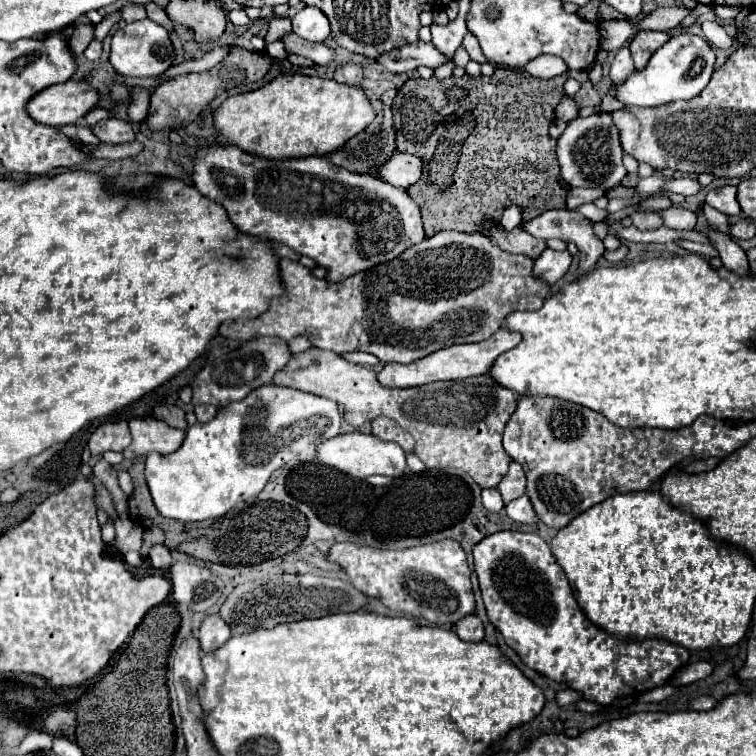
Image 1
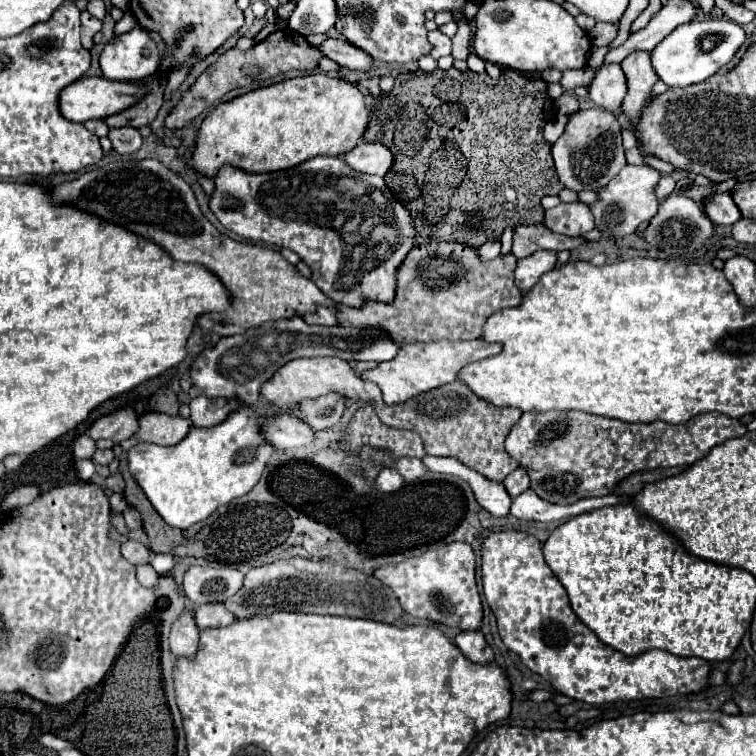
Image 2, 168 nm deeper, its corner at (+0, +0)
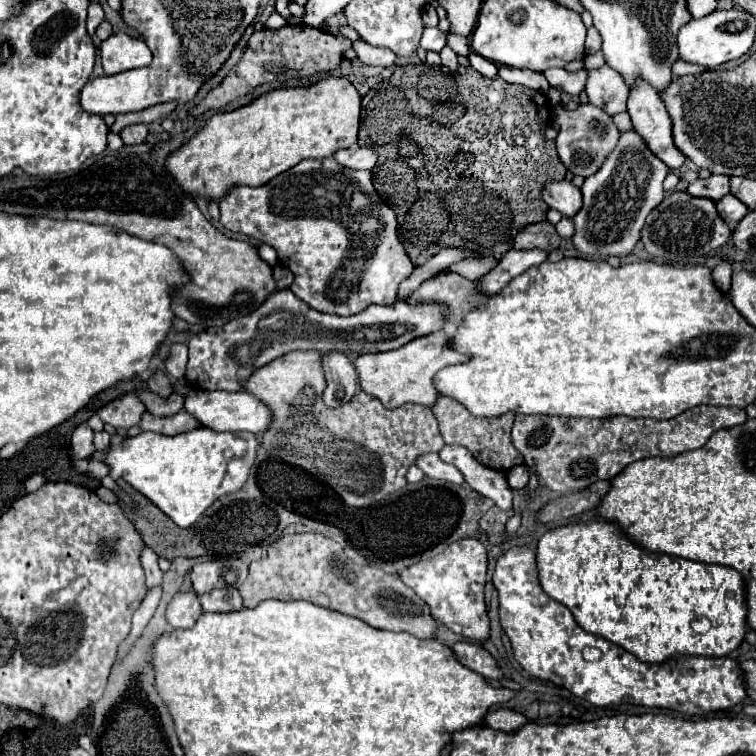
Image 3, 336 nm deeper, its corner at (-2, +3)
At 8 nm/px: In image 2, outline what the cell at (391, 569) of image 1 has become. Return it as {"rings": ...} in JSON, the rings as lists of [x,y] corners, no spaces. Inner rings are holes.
{"rings":[[[453,542],[441,550],[425,552],[399,564],[379,566],[373,574],[401,600],[407,614],[459,630],[479,630],[483,622],[481,598],[475,582],[475,552],[467,542]]]}

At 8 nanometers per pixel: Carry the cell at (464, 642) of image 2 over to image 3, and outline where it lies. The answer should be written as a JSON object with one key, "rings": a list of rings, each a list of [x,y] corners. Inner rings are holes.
{"rings":[[[461,641],[461,643],[455,643],[453,645],[453,651],[457,655],[457,659],[469,667],[471,671],[487,677],[487,679],[493,679],[493,681],[499,681],[503,679],[503,673],[497,665],[497,661],[493,659],[493,655],[481,645],[481,643],[473,643],[473,641]]]}

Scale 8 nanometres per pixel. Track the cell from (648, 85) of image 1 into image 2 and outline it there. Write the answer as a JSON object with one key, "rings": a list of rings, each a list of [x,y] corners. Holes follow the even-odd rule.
{"rings":[[[699,20],[699,22],[689,22],[673,30],[667,38],[663,38],[655,50],[651,52],[651,62],[659,78],[675,88],[675,86],[691,86],[697,82],[707,80],[713,76],[719,68],[723,68],[743,46],[745,42],[745,30],[731,20]]]}

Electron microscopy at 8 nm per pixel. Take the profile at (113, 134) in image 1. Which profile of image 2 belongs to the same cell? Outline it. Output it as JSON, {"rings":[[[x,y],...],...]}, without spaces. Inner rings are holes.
{"rings":[[[111,128],[109,140],[113,144],[113,150],[119,154],[131,154],[141,148],[141,134],[137,128]]]}

